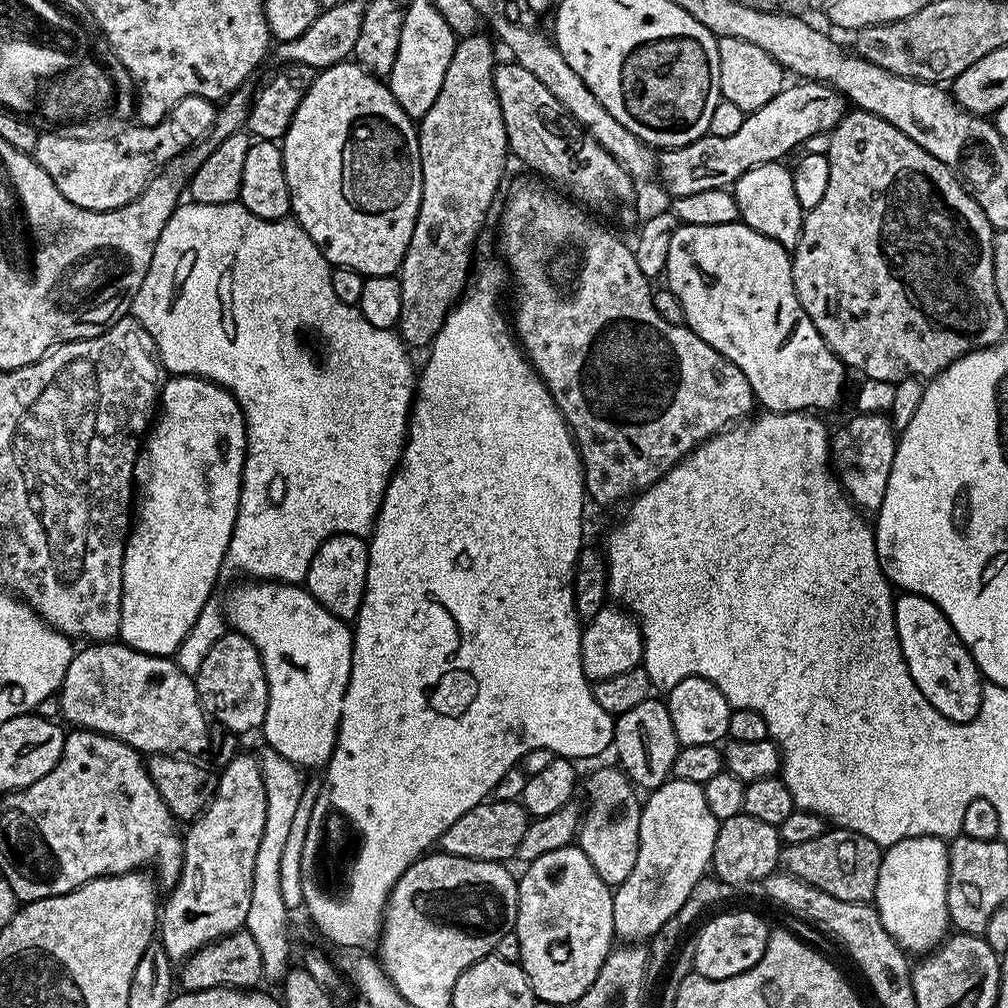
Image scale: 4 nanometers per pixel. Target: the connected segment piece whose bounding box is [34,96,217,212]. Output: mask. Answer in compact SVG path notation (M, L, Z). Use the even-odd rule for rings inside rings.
M187 96L182 98L168 111L168 116L157 124L120 124L117 128L95 128L92 122L80 122L75 126L60 126L55 130L40 132L40 137L36 143L34 159L46 174L58 186L58 190L74 206L101 212L102 210L114 210L134 202L142 194L142 190L156 177L160 169L165 168L175 156L180 156L187 152L192 145L205 139L211 132L216 121L217 105L211 100L201 96Z

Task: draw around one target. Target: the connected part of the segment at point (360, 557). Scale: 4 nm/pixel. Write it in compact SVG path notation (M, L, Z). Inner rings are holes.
M331 536L310 562L306 587L308 593L330 614L345 622L355 621L366 586L368 546L362 536Z

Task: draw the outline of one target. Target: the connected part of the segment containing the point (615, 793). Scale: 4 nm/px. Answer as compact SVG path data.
M619 767L600 768L588 776L588 781L583 781L582 792L588 795L588 809L583 809L578 833L578 846L590 858L598 878L609 886L619 886L630 878L630 870L634 870L634 862L638 862L638 826L640 825L641 797L631 780L624 775Z

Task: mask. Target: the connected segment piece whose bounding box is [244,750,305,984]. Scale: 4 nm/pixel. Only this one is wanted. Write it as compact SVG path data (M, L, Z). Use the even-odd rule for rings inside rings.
M271 750L265 753L265 756L259 757L259 762L262 782L266 786L266 830L262 830L262 842L258 844L257 857L254 858L254 879L244 928L261 951L263 981L280 984L290 967L290 940L286 924L290 910L282 901L282 890L279 889L279 863L282 862L283 847L290 834L290 822L302 802L305 781L300 780L302 772L296 765Z

